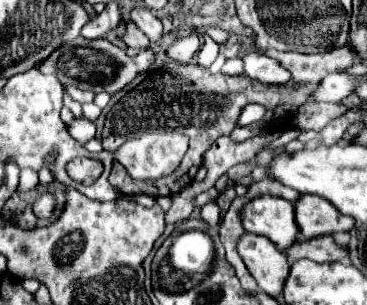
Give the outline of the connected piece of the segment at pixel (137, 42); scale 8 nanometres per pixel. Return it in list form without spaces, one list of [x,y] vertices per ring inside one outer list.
[[[127,21],[126,23],[123,41],[125,41],[127,47],[136,49],[146,49],[150,46],[149,39],[132,21]]]

